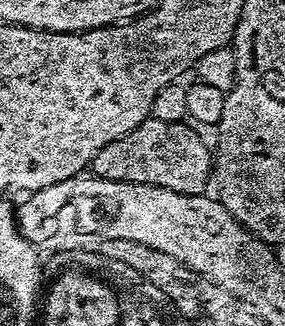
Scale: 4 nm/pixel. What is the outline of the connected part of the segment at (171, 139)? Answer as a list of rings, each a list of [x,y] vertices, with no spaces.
[[[151,120],[139,126],[129,137],[114,142],[99,154],[96,162],[98,177],[108,181],[131,181],[141,185],[168,187],[168,191],[180,191],[193,197],[207,192],[210,168],[214,161],[206,141],[197,128],[186,123],[173,125]]]

